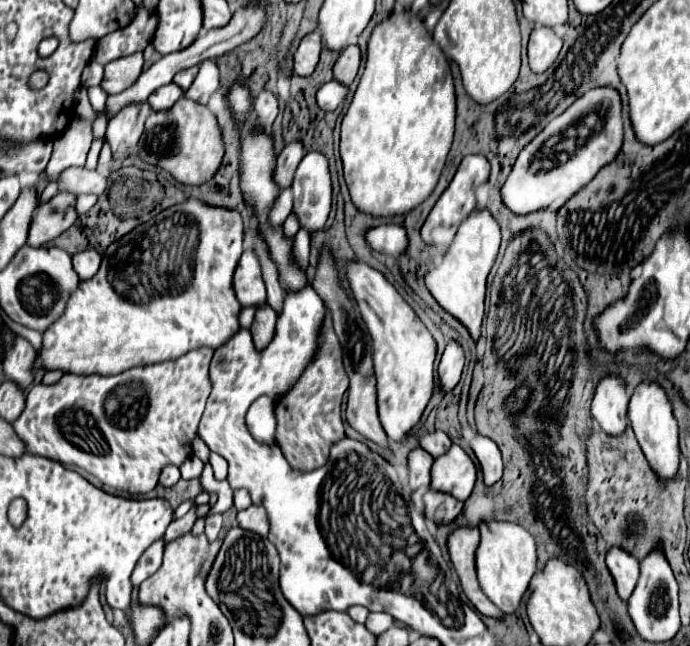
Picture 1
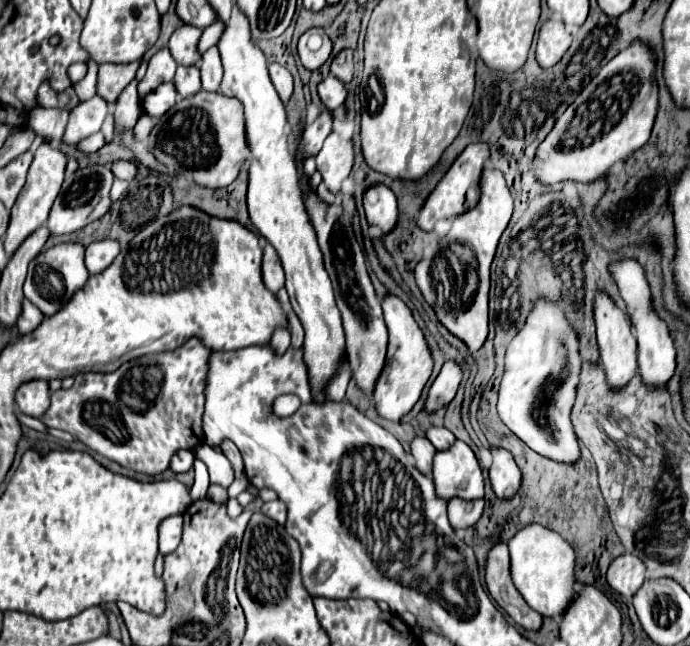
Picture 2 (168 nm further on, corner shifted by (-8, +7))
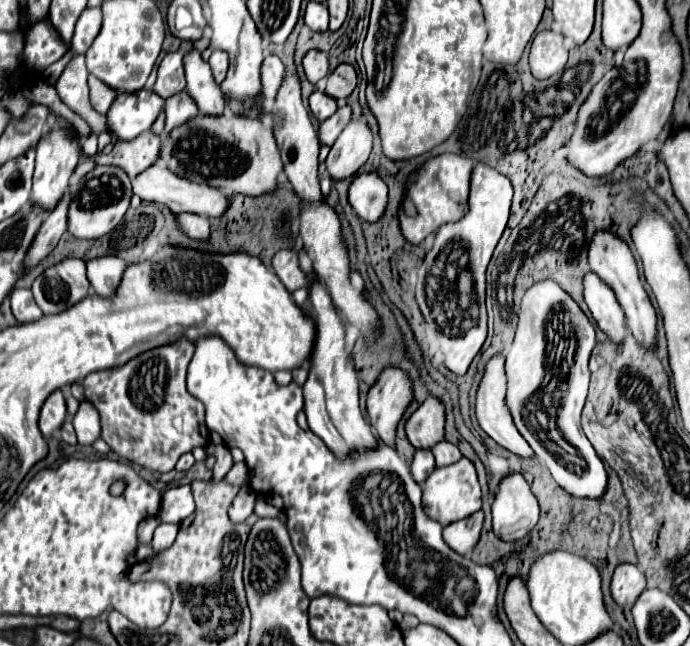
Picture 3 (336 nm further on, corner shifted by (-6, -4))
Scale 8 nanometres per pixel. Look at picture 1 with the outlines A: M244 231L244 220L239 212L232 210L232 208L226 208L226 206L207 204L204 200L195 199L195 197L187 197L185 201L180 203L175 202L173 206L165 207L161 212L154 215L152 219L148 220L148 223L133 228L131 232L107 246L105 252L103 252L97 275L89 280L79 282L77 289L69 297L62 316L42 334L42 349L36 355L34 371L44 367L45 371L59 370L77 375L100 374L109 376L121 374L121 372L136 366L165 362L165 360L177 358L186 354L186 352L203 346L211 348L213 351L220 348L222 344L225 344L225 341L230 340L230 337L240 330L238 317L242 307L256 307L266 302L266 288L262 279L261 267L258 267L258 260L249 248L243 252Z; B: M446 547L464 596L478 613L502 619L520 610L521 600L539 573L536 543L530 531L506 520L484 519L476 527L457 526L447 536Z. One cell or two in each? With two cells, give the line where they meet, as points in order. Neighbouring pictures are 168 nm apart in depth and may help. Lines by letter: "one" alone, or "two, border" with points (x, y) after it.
A: two, border (242, 251), (231, 279), (231, 289), (241, 307)
B: two, border (477, 527), (477, 543), (473, 550), (473, 566), (477, 583), (484, 595), (505, 615)

